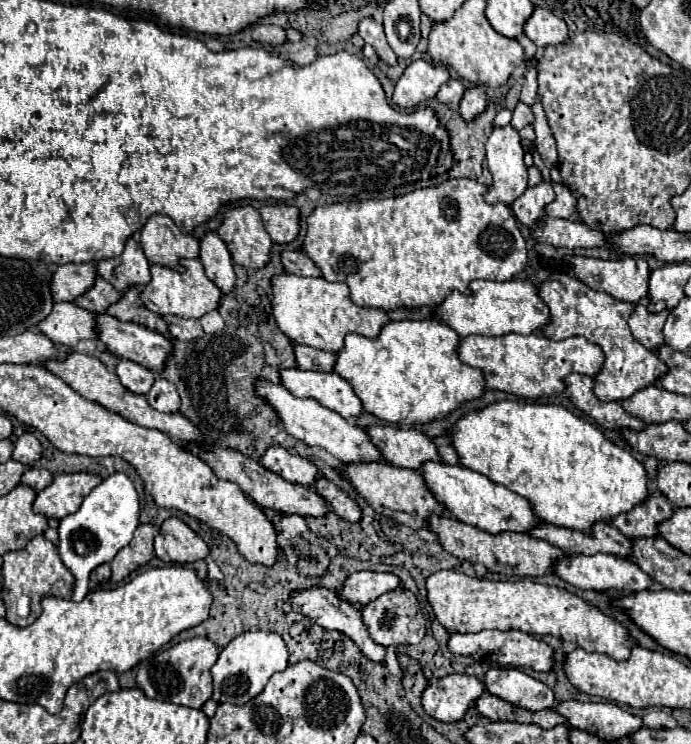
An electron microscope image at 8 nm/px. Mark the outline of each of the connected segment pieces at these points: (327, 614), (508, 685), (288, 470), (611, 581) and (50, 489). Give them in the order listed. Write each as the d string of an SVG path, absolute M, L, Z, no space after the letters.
M311 588L311 590L305 590L305 592L293 592L291 594L291 604L293 604L293 610L295 612L301 612L305 616L309 616L311 620L315 620L321 628L325 630L337 630L337 632L343 632L345 636L349 636L357 646L359 650L373 662L377 664L383 664L385 660L385 654L387 654L387 648L373 642L373 638L369 636L369 630L365 628L365 622L361 620L361 612L353 610L353 606L345 600L341 600L337 596L335 590L327 590L327 588Z
M491 668L485 674L485 688L489 694L531 712L555 706L553 690L517 668Z
M269 448L261 462L267 470L279 474L287 482L303 486L311 486L319 476L319 468L309 458L293 454L285 448Z
M573 554L573 556L557 562L553 566L553 572L561 580L573 584L575 588L595 590L595 592L613 590L617 594L633 594L633 592L649 590L653 586L653 578L645 576L645 572L641 572L641 568L637 568L637 564L633 564L631 560L617 558L613 554L593 554L593 556L577 556L577 554Z
M55 474L53 484L41 490L33 502L33 510L47 518L65 518L81 506L81 500L101 484L93 474Z

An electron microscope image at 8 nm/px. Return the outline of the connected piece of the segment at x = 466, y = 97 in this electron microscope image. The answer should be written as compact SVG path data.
M473 86L463 94L461 106L459 106L459 114L465 120L473 120L475 116L479 116L483 110L487 108L487 94L481 86Z

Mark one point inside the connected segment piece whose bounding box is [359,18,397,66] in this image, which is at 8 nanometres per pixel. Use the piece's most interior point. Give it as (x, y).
(370, 30)

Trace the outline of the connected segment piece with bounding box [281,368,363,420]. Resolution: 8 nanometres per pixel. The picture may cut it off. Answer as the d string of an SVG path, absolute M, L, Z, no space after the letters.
M281 370L283 386L297 398L313 398L321 406L335 410L345 420L359 418L363 404L353 392L353 386L335 372L309 372L309 370Z

